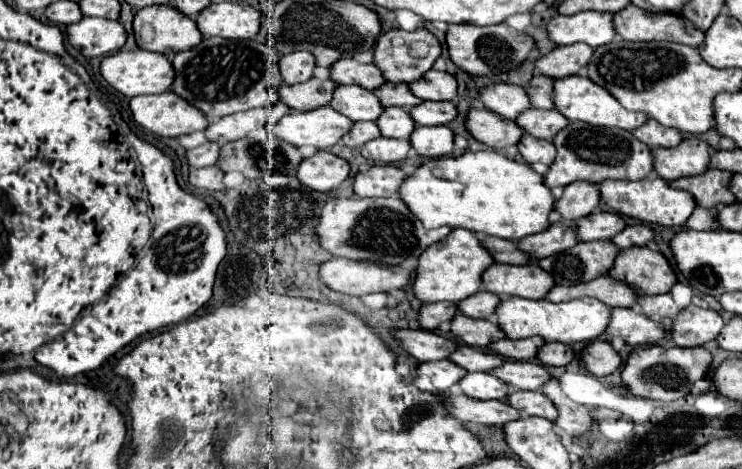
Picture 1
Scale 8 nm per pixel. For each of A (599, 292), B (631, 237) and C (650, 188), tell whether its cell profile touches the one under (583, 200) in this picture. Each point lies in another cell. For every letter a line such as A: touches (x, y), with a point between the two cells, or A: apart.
A: apart
B: apart
C: touches (599, 195)

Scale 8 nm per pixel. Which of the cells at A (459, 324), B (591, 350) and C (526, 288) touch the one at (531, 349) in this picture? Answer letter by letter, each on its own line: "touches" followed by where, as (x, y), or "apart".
A: touches (496, 340)
B: apart
C: apart

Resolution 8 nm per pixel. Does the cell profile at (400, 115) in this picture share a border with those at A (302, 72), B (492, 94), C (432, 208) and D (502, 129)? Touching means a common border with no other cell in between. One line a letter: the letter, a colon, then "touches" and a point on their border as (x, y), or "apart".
A: apart
B: apart
C: apart
D: apart

